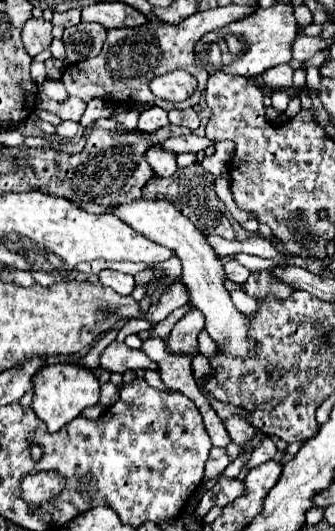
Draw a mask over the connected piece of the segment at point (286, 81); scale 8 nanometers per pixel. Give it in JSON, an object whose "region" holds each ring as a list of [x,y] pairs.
{"region":[[[279,64],[275,68],[269,68],[267,72],[263,72],[263,84],[271,90],[277,88],[289,88],[291,86],[291,78],[293,78],[293,68],[289,64]]]}

